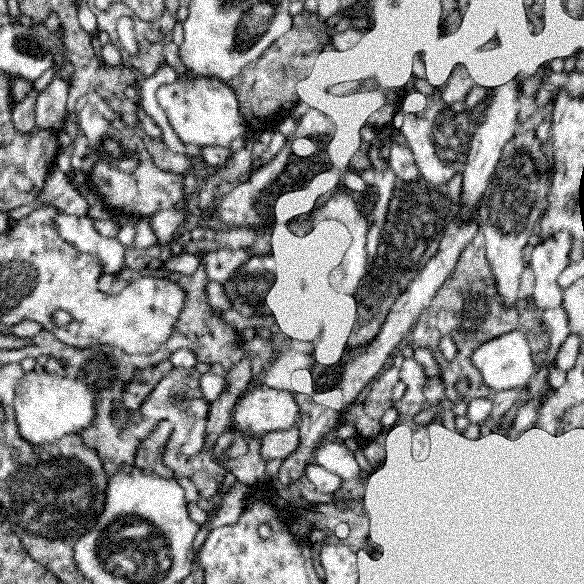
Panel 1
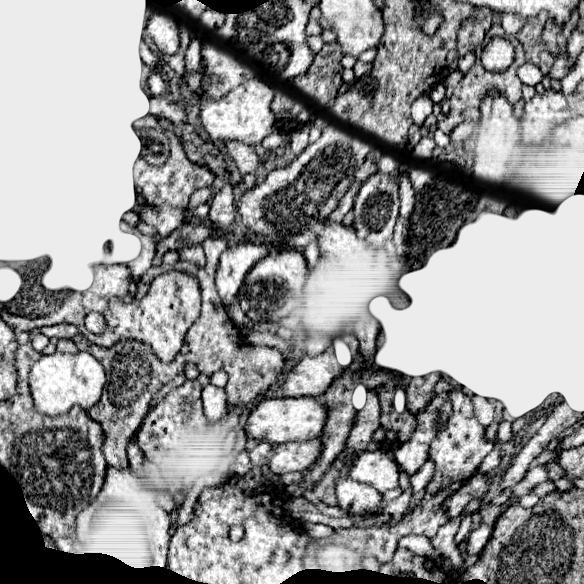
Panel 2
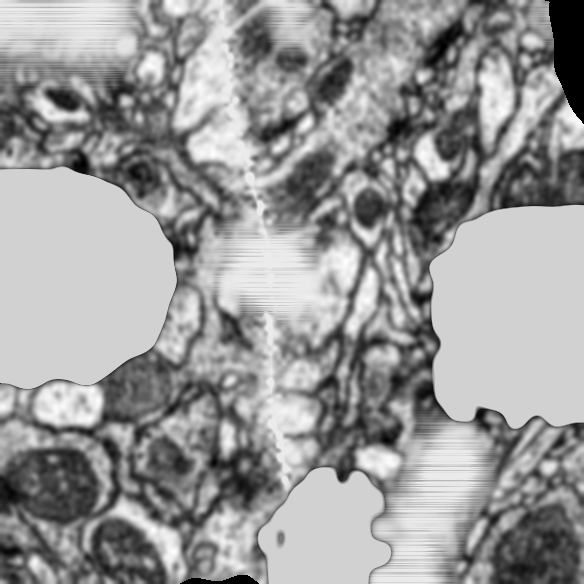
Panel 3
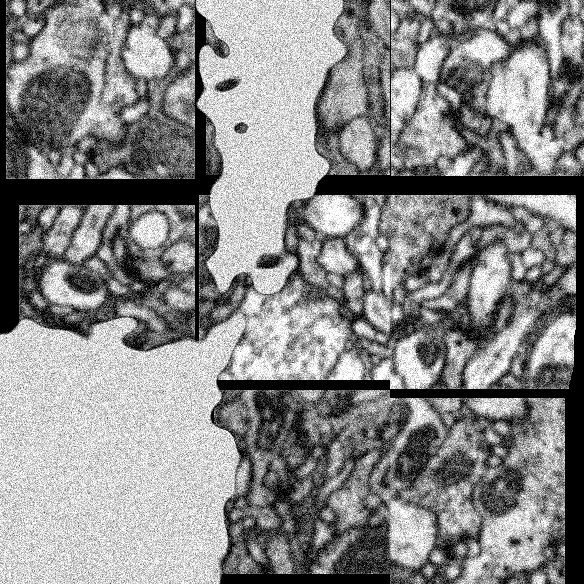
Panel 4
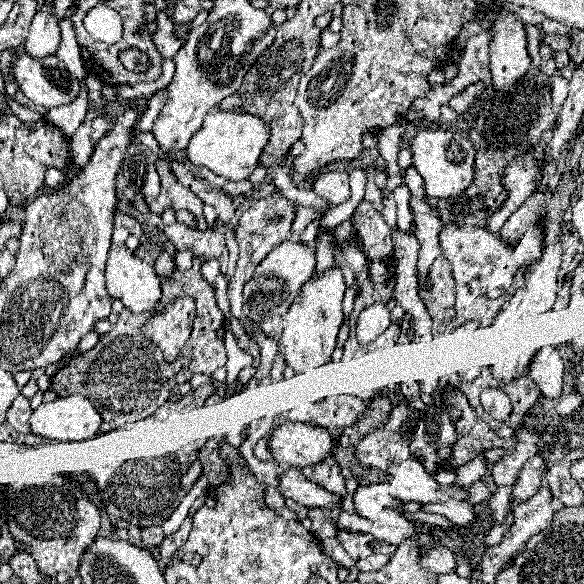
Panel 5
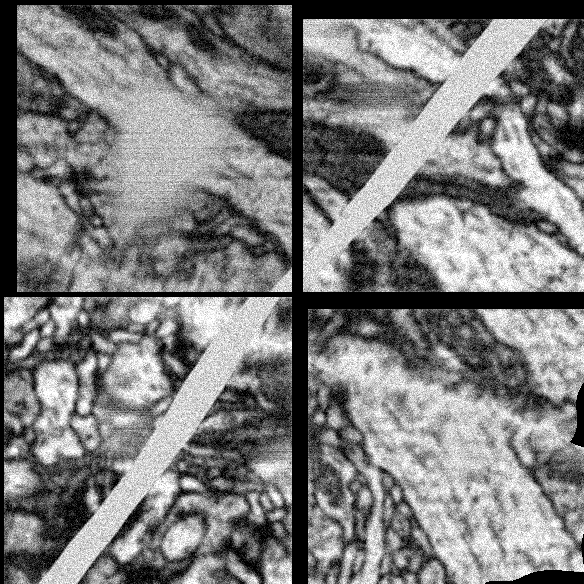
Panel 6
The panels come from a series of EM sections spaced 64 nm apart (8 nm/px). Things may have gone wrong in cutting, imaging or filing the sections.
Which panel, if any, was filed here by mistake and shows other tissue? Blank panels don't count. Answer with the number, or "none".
6

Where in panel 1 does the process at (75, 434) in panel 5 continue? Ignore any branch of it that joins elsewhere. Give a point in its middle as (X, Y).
(45, 405)

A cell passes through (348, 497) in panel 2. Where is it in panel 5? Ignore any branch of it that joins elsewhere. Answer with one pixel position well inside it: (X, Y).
(392, 527)

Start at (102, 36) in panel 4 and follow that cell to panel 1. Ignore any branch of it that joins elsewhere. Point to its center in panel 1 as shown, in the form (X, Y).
(10, 278)

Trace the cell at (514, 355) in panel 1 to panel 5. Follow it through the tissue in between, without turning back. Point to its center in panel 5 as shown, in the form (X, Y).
(547, 371)

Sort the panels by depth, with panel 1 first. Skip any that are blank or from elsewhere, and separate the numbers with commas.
1, 2, 3, 4, 5

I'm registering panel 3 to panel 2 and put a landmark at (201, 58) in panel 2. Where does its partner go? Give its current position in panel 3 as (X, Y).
(181, 87)

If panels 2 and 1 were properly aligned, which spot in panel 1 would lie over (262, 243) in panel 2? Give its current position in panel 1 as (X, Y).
(259, 240)

